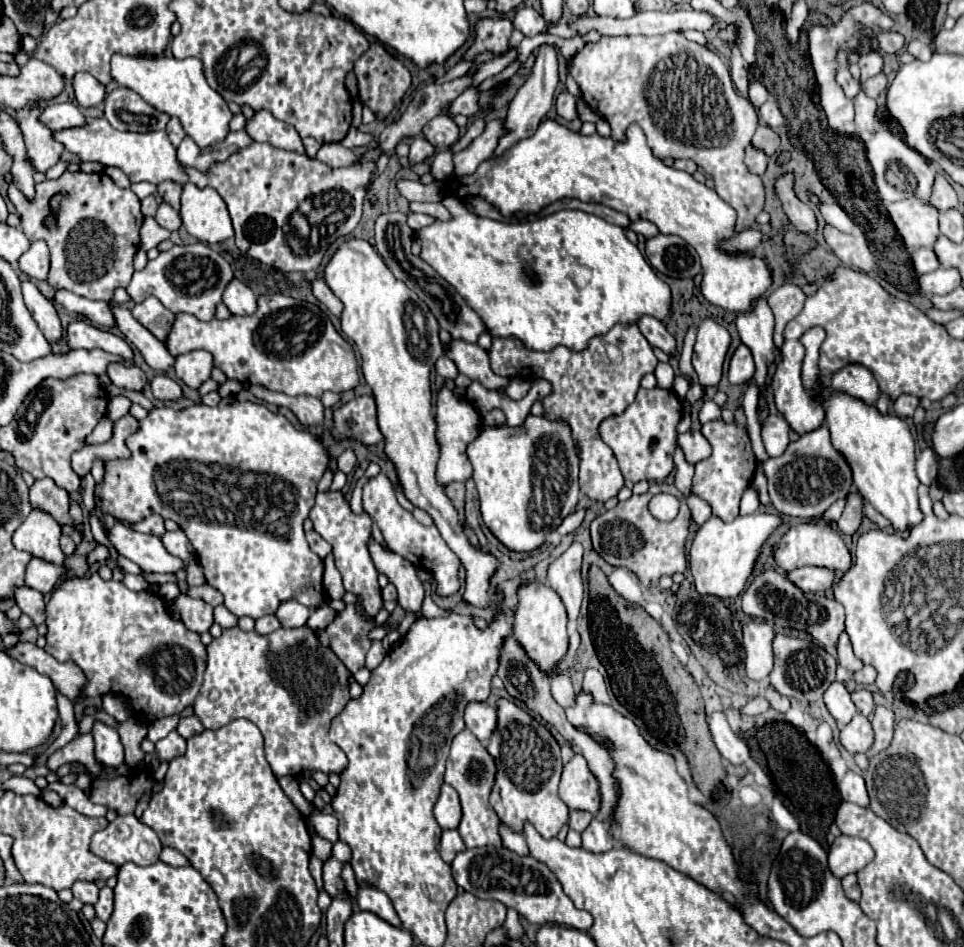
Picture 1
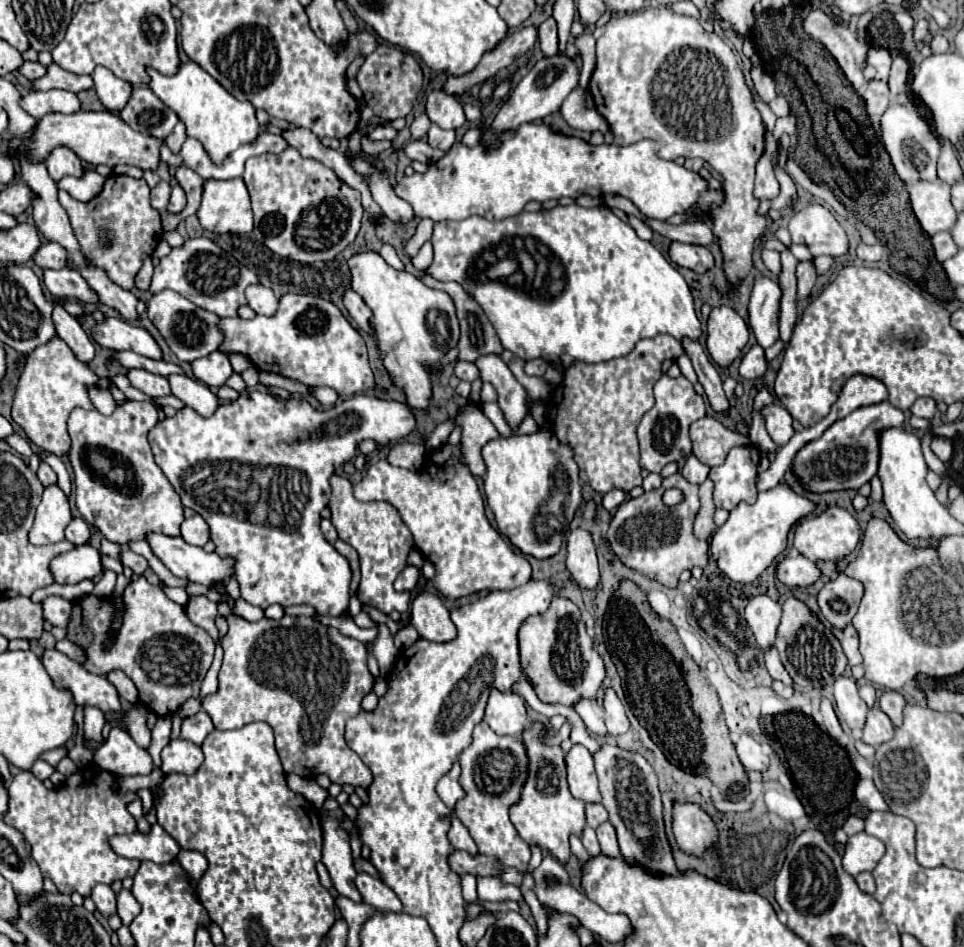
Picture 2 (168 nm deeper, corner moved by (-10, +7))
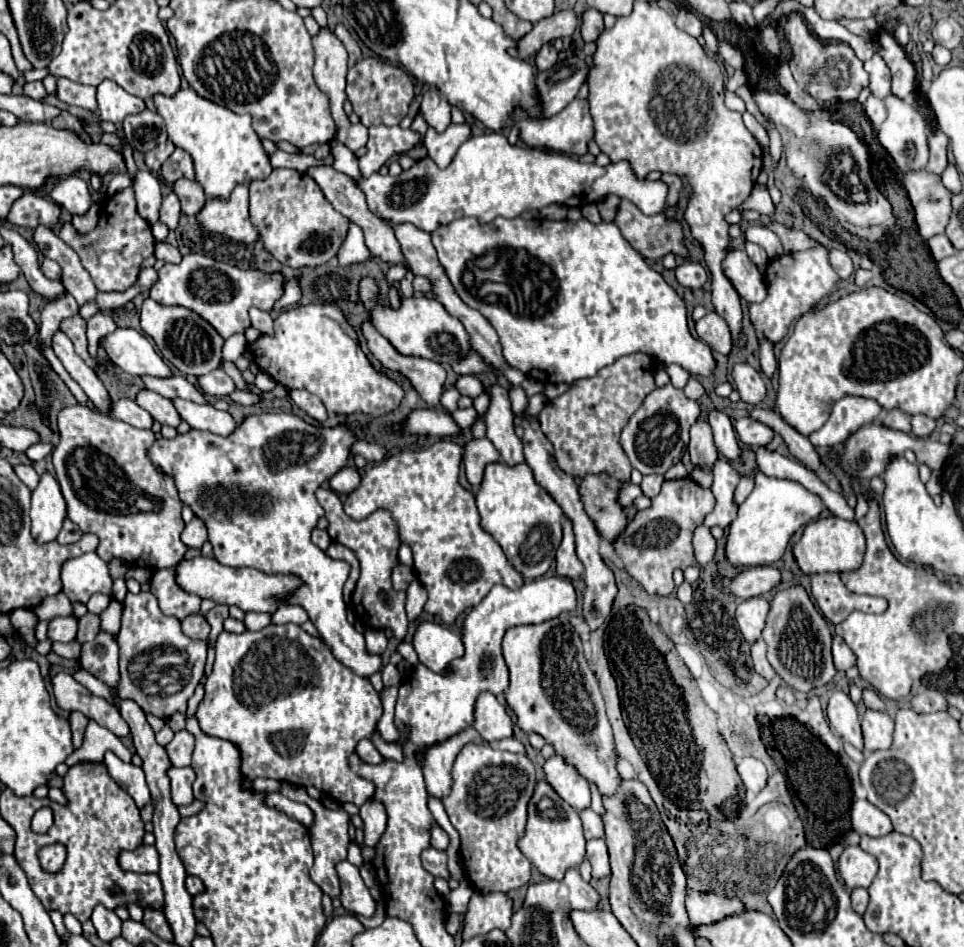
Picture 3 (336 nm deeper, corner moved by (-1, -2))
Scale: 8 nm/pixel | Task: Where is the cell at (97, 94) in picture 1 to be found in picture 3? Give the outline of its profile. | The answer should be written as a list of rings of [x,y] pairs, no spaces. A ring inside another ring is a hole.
[[[108,79],[96,87],[96,95],[98,95],[100,119],[116,123],[116,125],[120,125],[126,115],[140,113],[146,107],[140,97],[126,93],[120,85]]]

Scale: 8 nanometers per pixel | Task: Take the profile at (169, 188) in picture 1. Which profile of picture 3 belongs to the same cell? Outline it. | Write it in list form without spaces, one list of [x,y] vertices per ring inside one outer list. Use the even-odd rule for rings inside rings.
[[[178,179],[174,183],[174,193],[178,195],[178,199],[182,203],[182,213],[184,215],[196,215],[206,203],[206,195],[204,195],[198,181]]]

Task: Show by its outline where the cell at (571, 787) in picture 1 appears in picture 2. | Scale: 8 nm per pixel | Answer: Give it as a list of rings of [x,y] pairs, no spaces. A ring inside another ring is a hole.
[[[573,746],[567,756],[567,780],[571,794],[583,802],[601,802],[593,758],[585,746]]]

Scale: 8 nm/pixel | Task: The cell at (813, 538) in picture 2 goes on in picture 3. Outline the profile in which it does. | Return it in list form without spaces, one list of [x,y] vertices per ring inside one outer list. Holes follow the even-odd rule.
[[[834,515],[810,521],[806,525],[800,541],[796,541],[792,545],[792,553],[796,557],[796,563],[806,575],[826,573],[826,571],[840,573],[840,571],[856,569],[856,567],[860,567],[860,561],[864,557],[864,549],[866,549],[866,539],[864,539],[860,525],[856,521],[846,521],[846,519],[840,519]]]

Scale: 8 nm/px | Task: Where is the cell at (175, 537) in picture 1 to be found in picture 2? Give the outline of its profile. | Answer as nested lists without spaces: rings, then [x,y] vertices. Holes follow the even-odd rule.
[[[195,514],[193,518],[187,518],[183,524],[181,524],[181,536],[187,544],[193,544],[193,546],[205,546],[207,540],[209,540],[209,526],[207,522]]]

